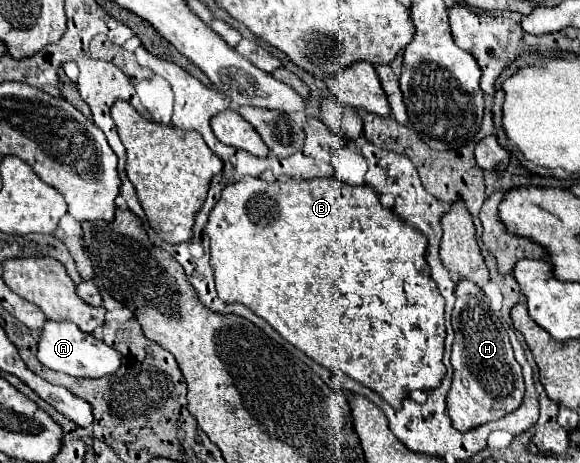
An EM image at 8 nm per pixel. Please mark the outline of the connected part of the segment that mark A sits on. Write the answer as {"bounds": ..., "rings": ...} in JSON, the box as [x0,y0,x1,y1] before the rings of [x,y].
{"bounds":[37,321,121,379],"rings":[[[45,321],[37,341],[37,359],[53,371],[61,371],[73,377],[93,377],[93,379],[107,377],[115,373],[121,365],[121,355],[115,349],[95,339],[91,333],[81,331],[75,323],[69,321]]]}

